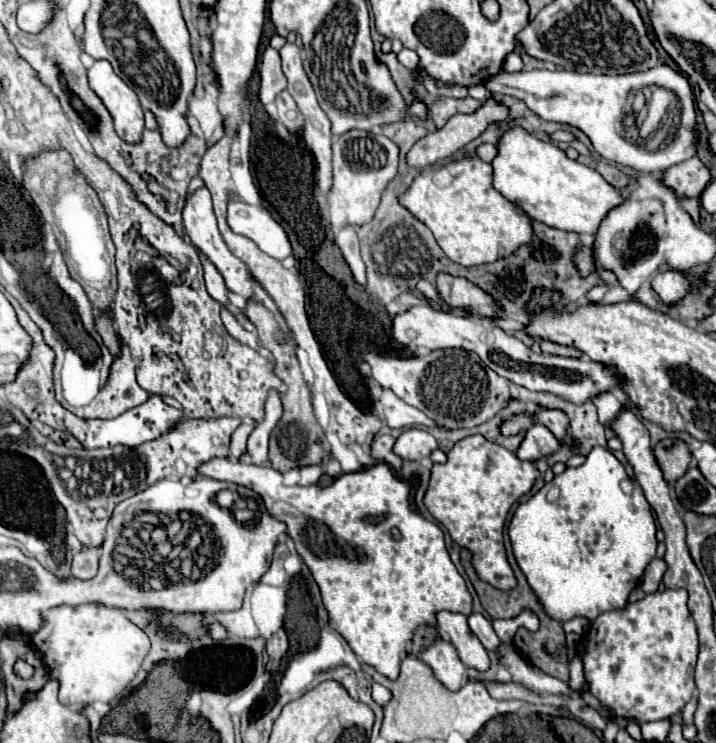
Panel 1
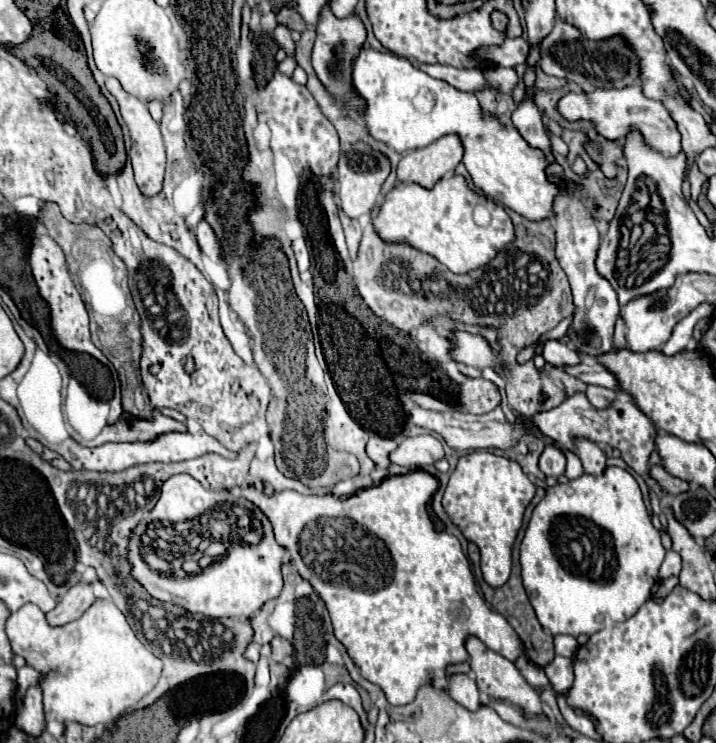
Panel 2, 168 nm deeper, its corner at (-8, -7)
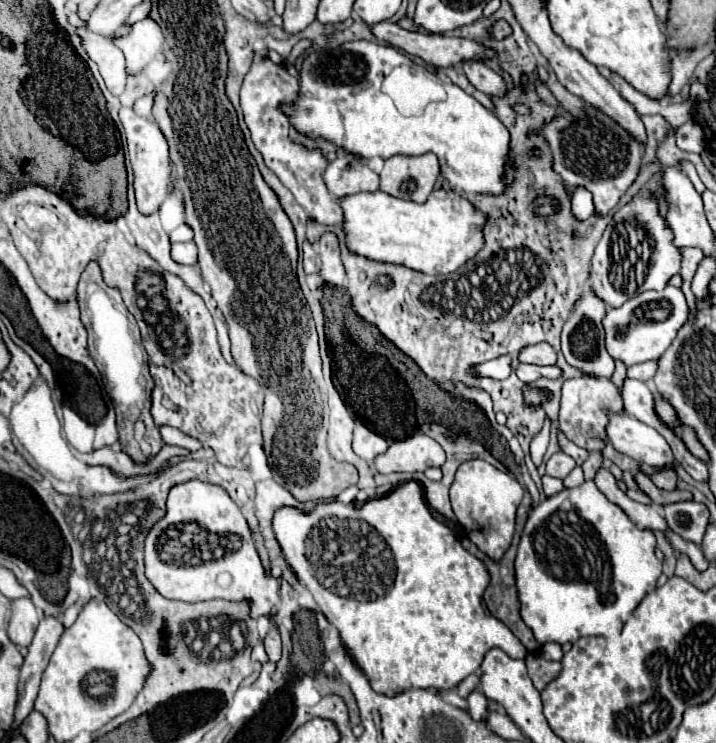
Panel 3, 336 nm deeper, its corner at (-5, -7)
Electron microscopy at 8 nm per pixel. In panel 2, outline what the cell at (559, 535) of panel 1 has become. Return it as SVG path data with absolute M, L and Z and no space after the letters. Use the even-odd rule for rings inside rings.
M608 467L604 475L582 475L566 485L546 489L544 499L532 511L532 519L520 545L524 589L546 631L572 637L578 637L580 633L592 635L604 627L624 623L624 619L636 615L636 611L652 597L664 553L660 533L650 521L636 479L620 467Z

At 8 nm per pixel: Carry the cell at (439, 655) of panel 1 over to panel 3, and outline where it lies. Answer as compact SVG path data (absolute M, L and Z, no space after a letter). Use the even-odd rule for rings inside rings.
M471 691L469 695L467 695L467 711L469 711L469 715L475 719L475 721L481 721L481 719L485 719L485 711L487 711L487 697L481 693L481 691Z

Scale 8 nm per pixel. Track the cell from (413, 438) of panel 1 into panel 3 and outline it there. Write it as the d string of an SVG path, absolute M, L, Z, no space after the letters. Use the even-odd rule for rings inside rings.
M417 433L403 441L393 441L389 449L375 459L379 473L395 473L395 471L425 471L427 467L441 467L445 463L445 451L441 445L427 437L425 433Z

